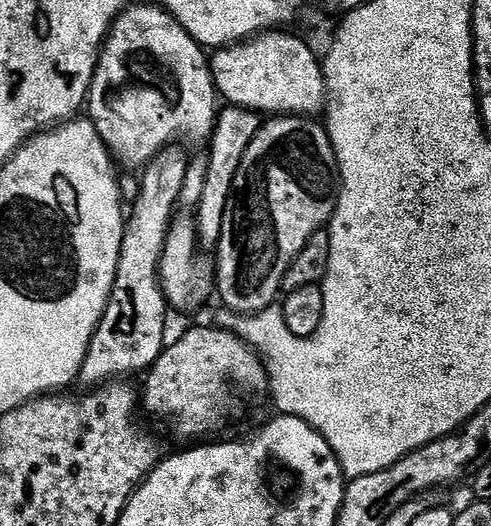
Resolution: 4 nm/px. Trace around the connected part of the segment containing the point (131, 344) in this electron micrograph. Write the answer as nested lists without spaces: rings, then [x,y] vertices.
[[[175,146],[167,148],[149,161],[144,169],[141,193],[133,204],[133,213],[128,213],[125,237],[121,239],[121,257],[113,292],[93,332],[89,352],[81,364],[80,383],[101,386],[118,378],[129,378],[125,376],[132,372],[144,373],[153,367],[166,347],[167,301],[160,278],[161,256],[171,235],[169,219],[185,188],[185,175],[189,172],[189,160],[178,150]]]

